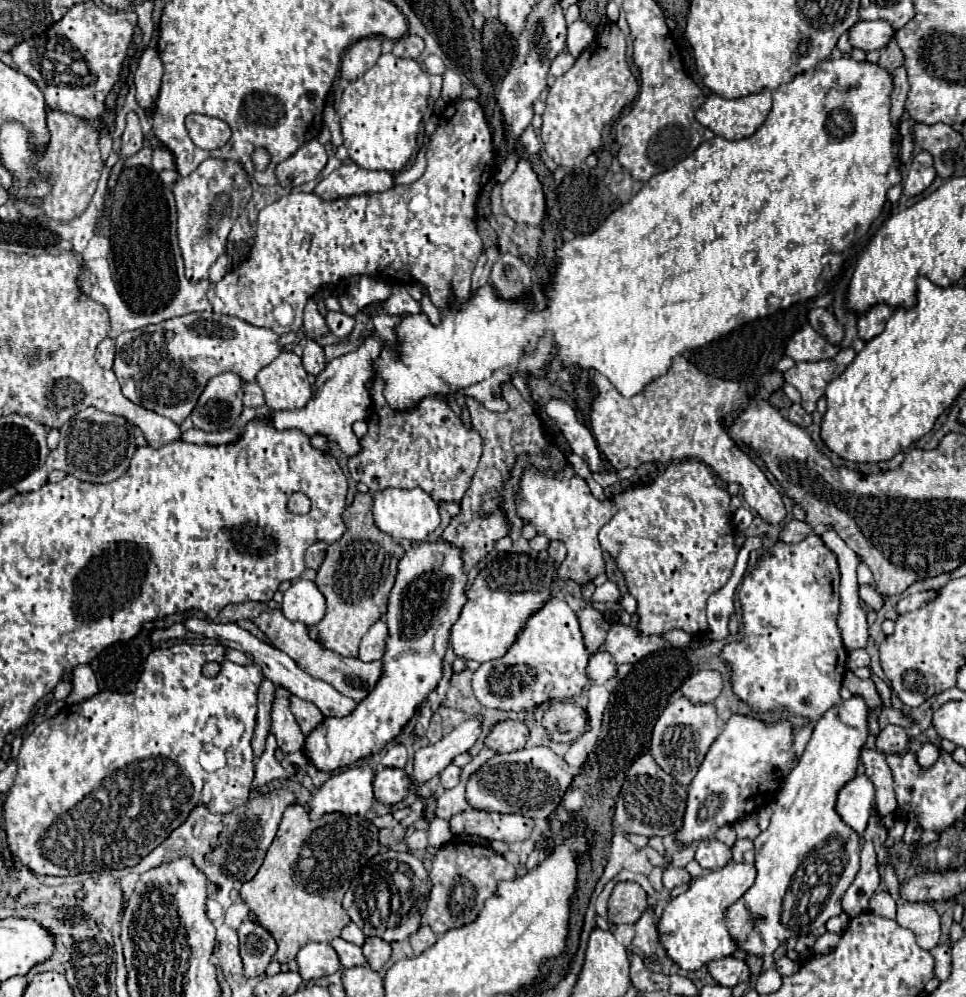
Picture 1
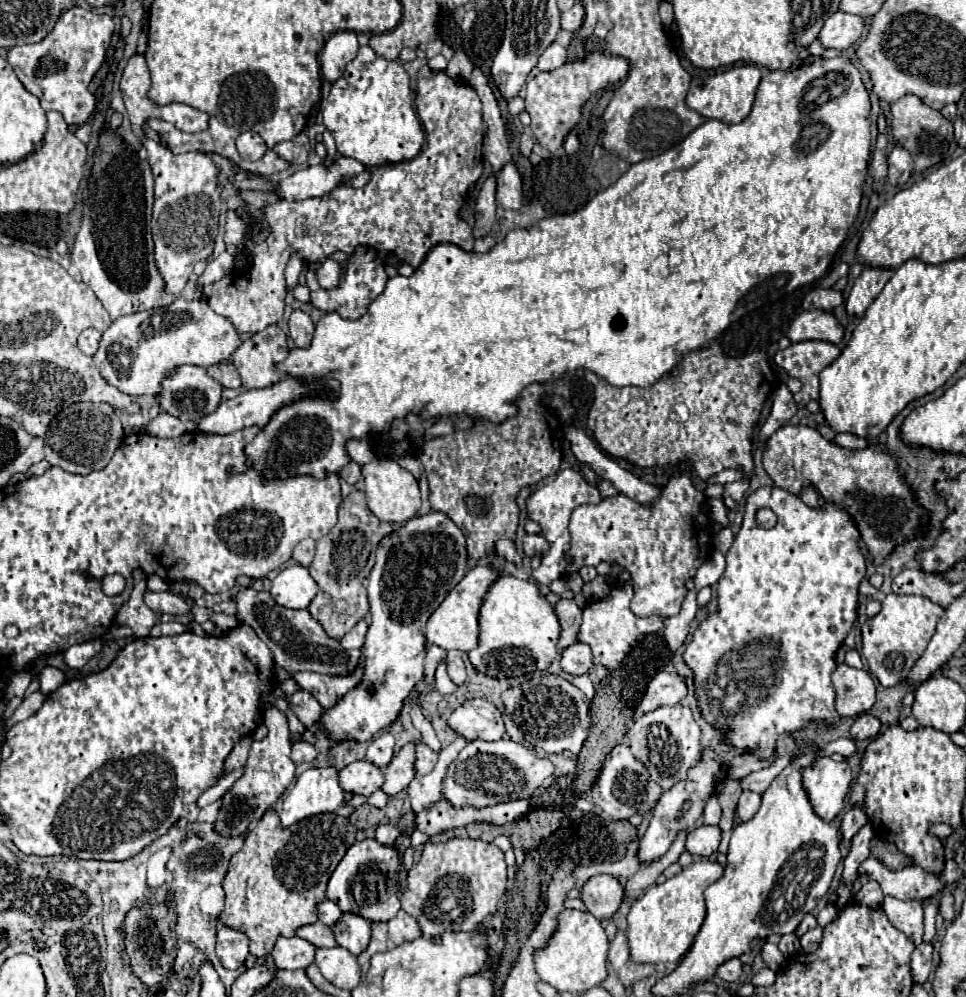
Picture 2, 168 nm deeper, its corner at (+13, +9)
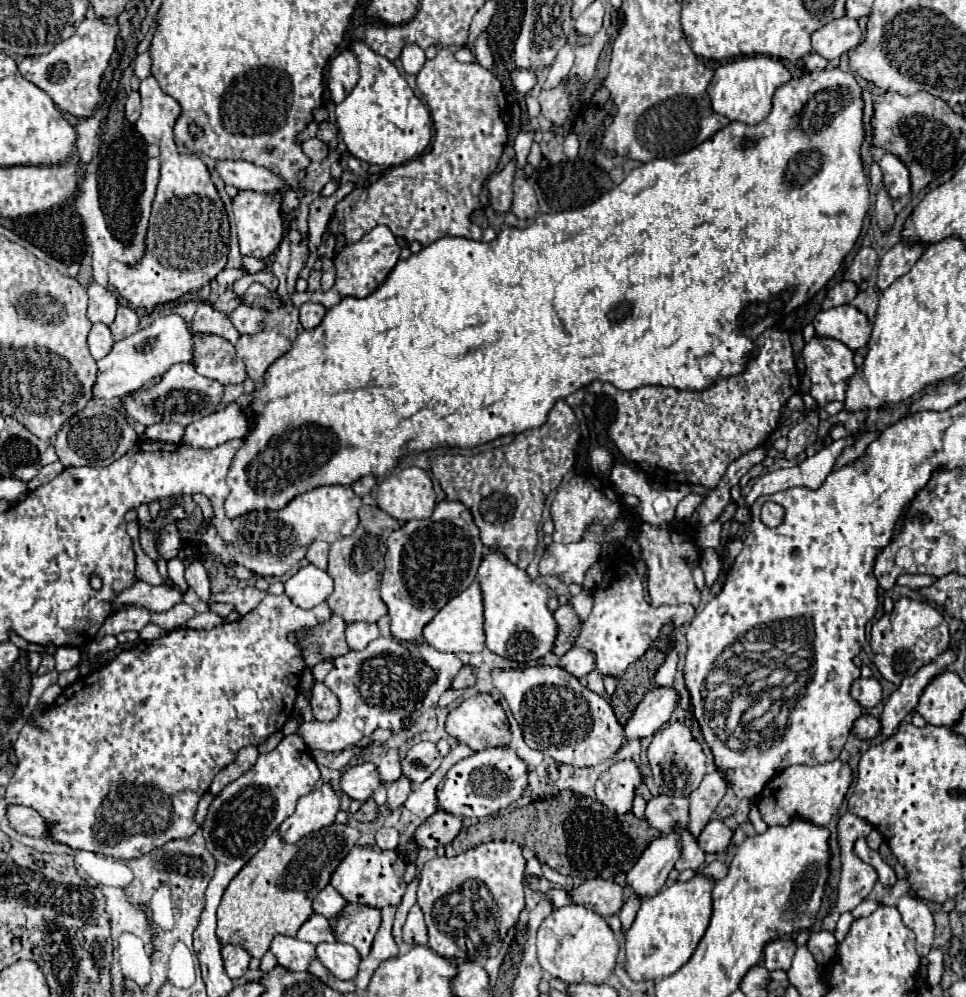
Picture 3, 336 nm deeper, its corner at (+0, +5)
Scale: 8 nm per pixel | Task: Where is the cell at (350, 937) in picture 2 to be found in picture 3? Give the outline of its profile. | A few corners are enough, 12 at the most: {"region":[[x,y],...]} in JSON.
{"region":[[367,905],[341,911],[335,937],[365,959],[381,925]]}

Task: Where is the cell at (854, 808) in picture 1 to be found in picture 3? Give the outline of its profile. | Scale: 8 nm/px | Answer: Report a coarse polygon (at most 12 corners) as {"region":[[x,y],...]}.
{"region":[[841,759],[793,765],[765,785],[767,825],[793,813],[827,827],[851,787]]}

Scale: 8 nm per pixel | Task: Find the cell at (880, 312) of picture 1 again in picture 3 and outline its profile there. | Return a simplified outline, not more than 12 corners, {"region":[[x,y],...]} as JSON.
{"region":[[899,243],[879,261],[877,289],[883,293],[909,273],[923,245]]}

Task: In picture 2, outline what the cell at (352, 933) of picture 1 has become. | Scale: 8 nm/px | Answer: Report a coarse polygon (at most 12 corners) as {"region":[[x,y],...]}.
{"region":[[330,899],[316,905],[318,919],[334,925],[342,917],[340,907]]}

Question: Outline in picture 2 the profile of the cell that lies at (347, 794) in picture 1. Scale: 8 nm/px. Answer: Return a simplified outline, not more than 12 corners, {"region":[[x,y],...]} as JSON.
{"region":[[312,767],[288,791],[286,829],[344,803],[334,767]]}

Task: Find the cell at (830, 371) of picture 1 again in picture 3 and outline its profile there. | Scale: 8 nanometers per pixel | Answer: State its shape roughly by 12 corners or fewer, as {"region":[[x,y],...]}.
{"region":[[813,337],[801,351],[819,407],[845,399],[853,351]]}

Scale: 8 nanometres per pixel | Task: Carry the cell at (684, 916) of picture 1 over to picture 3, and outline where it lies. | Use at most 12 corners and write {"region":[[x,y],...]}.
{"region":[[713,877],[641,903],[627,931],[633,981],[679,971],[709,927]]}

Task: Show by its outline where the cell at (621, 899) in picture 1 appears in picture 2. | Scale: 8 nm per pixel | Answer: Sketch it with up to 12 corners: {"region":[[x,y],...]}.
{"region":[[612,875],[590,877],[580,891],[600,921],[618,911],[624,887]]}

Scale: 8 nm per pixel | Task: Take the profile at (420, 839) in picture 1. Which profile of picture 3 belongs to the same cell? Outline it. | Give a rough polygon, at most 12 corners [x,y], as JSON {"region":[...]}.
{"region":[[379,829],[375,841],[381,849],[399,845],[397,829]]}

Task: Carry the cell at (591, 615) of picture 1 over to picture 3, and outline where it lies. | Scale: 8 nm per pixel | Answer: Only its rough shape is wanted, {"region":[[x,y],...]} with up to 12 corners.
{"region":[[567,603],[555,611],[559,625],[553,653],[561,657],[575,645],[581,619]]}

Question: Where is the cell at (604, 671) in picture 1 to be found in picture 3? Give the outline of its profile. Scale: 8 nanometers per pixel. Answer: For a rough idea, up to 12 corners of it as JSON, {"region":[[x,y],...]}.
{"region":[[573,647],[559,665],[575,677],[595,671],[595,657]]}

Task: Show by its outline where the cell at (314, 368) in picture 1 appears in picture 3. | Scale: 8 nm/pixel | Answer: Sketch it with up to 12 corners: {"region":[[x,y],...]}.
{"region":[[305,303],[299,309],[303,329],[315,329],[325,317],[325,307]]}

